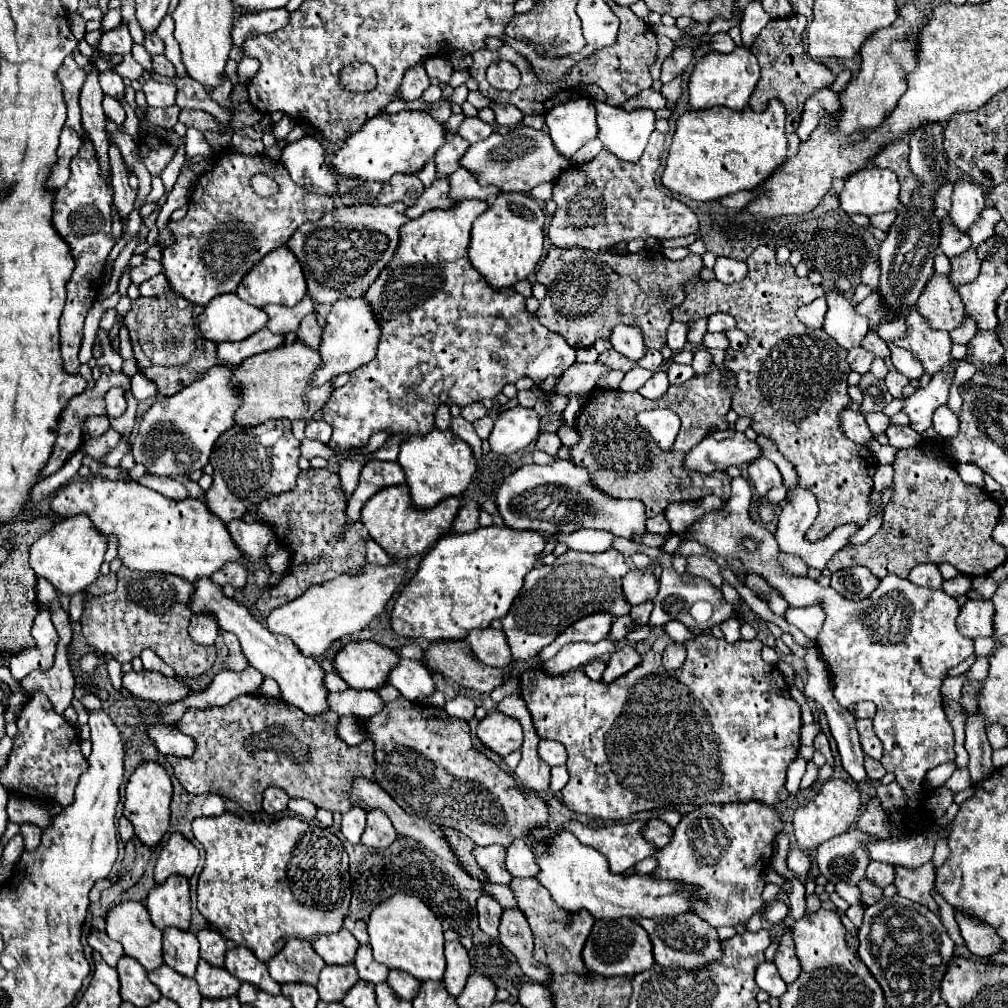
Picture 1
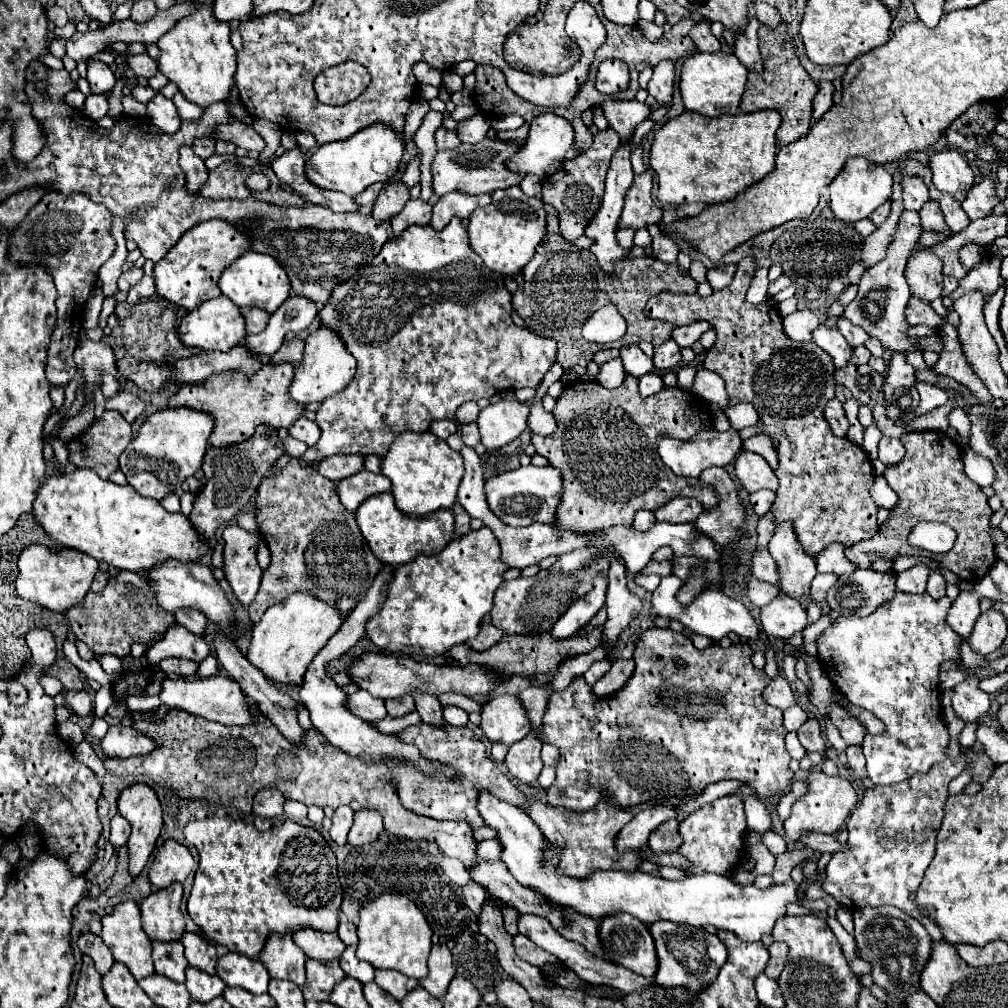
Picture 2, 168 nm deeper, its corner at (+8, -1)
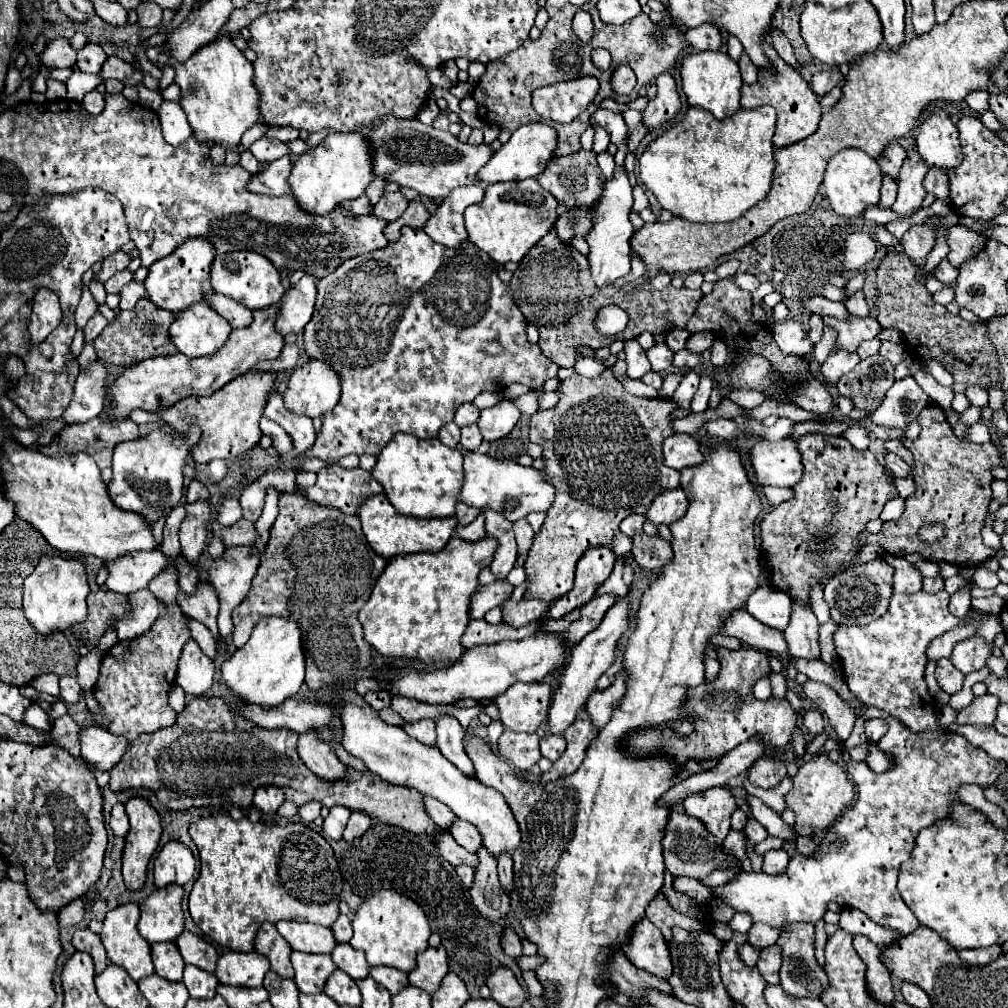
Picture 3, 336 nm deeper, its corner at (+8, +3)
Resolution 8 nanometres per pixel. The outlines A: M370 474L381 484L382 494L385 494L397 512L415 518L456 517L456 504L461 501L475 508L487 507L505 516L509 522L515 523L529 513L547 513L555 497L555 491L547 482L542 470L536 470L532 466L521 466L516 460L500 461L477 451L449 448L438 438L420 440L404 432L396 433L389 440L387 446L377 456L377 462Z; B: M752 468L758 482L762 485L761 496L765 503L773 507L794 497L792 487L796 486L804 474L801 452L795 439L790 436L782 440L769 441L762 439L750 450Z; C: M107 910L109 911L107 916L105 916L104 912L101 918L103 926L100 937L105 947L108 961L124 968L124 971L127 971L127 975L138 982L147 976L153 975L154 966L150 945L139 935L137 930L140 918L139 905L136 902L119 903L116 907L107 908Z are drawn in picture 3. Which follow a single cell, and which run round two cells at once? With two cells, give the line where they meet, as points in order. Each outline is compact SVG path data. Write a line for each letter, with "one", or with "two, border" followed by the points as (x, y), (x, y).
A: two, border (463, 450), (461, 455), (464, 477), (459, 492), (460, 500)
B: two, border (762, 487), (767, 484), (791, 488)
C: one

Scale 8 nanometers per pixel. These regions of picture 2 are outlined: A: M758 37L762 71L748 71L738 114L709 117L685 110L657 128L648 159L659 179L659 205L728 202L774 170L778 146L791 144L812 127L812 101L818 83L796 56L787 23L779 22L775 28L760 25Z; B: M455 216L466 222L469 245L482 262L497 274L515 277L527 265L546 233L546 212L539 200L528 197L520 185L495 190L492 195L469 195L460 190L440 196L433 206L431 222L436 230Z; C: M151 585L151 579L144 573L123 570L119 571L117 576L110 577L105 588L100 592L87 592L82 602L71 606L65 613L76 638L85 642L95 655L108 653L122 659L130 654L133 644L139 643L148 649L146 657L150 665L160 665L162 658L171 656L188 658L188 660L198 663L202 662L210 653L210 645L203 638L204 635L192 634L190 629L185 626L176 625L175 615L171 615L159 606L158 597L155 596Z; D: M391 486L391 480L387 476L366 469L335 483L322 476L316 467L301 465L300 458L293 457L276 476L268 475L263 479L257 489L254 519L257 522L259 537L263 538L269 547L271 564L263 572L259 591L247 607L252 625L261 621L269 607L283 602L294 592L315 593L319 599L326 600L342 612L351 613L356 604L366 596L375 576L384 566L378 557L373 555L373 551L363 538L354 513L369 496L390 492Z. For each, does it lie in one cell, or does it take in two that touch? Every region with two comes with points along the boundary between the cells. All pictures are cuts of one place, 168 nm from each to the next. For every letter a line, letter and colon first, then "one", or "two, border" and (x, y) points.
A: two, border (740, 112), (768, 108), (775, 109), (781, 118), (775, 131), (775, 140), (778, 145)
B: two, border (492, 195), (490, 202), (487, 205), (477, 207), (468, 216), (466, 222)
C: two, border (175, 626), (172, 626), (158, 642), (148, 649)
D: two, border (336, 483), (336, 494), (339, 502), (353, 513)

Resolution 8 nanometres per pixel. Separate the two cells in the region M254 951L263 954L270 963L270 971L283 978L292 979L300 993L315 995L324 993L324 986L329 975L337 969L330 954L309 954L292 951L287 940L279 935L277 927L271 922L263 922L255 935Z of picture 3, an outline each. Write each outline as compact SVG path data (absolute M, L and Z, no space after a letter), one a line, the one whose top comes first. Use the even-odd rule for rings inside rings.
M263 922L255 935L254 951L263 954L270 963L270 971L283 978L292 979L294 971L290 961L292 952L287 940L279 935L277 927L271 922Z
M292 951L290 961L294 971L292 980L300 993L308 995L324 993L327 978L337 969L330 954Z

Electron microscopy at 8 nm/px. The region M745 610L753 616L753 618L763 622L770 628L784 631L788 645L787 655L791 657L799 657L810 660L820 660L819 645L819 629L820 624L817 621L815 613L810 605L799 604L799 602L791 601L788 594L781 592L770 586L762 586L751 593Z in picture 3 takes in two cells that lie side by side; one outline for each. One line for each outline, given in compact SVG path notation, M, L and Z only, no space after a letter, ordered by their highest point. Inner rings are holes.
M762 586L751 593L745 610L753 618L770 628L784 631L789 625L792 613L792 601L788 594L770 586Z
M792 601L790 622L784 630L788 645L787 655L820 660L819 629L819 621L811 606Z

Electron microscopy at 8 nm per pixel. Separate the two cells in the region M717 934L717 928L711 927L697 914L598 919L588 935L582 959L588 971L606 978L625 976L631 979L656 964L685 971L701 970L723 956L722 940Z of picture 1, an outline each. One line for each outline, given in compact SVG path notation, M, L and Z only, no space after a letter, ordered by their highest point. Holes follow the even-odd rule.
M697 914L678 915L675 917L636 917L635 921L647 931L653 947L653 956L660 967L681 968L685 971L701 970L721 960L723 956L722 940L717 936L717 928Z
M630 917L596 920L584 945L582 959L588 971L606 978L625 976L631 979L656 965L649 934Z

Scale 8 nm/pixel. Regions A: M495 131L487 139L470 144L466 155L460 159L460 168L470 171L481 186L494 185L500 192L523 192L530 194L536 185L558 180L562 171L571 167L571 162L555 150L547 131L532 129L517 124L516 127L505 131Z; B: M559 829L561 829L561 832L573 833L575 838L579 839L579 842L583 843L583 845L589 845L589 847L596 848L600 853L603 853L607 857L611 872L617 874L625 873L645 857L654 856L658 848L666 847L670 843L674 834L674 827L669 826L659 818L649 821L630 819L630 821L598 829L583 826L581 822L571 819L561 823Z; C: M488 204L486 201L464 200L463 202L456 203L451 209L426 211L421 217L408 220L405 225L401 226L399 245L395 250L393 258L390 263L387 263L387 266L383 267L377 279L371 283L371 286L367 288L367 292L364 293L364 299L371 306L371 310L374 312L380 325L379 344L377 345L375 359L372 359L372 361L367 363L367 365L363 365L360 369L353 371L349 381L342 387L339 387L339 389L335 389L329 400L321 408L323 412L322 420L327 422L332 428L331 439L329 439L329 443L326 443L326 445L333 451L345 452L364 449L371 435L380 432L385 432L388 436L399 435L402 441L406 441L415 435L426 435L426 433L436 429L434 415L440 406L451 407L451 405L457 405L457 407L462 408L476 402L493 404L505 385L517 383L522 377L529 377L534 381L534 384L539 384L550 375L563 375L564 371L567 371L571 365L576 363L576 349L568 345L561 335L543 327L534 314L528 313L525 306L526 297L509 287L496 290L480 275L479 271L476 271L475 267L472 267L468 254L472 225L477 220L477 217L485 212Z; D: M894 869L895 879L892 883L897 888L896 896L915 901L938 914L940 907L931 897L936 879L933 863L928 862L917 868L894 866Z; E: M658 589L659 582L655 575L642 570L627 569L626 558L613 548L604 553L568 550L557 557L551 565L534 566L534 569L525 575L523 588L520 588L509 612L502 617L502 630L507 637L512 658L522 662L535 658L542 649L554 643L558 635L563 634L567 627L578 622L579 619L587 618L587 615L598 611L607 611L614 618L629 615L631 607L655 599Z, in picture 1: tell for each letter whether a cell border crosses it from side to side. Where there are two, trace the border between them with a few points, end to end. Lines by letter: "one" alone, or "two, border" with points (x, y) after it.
A: one
B: two, border (648, 821), (643, 828), (643, 835), (657, 848)
C: one
D: one
E: two, border (627, 569), (620, 579), (620, 588), (626, 603), (630, 607)

